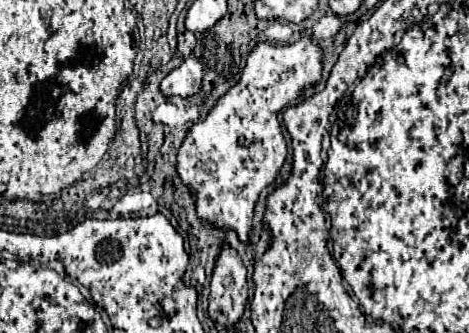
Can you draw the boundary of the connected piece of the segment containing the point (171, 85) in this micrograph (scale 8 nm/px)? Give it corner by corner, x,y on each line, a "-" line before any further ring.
190,55
162,79
160,91
164,97
192,97
202,89
202,75
202,63

